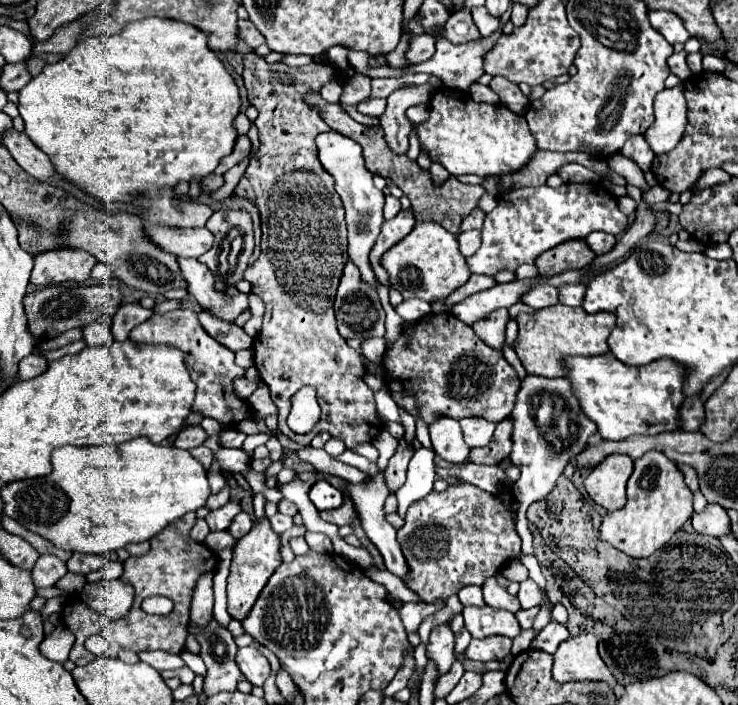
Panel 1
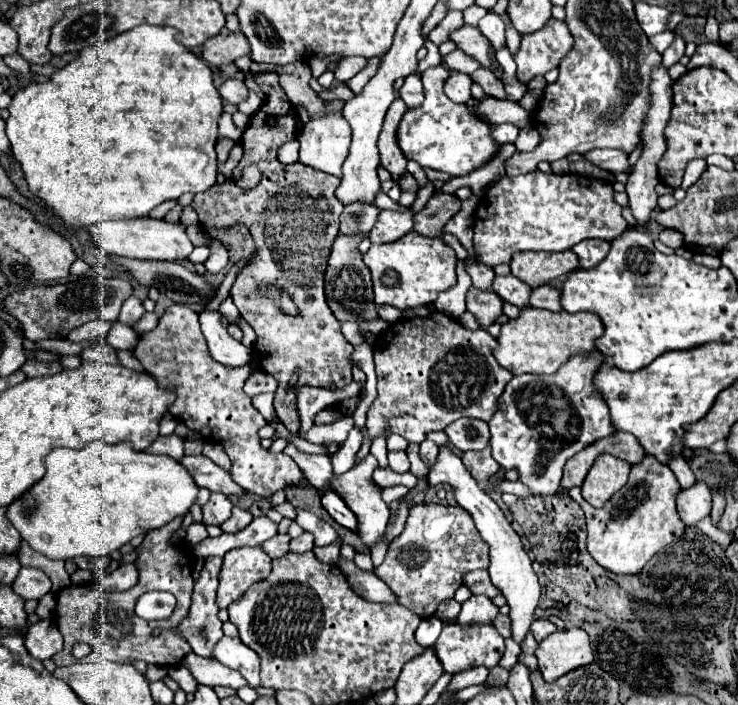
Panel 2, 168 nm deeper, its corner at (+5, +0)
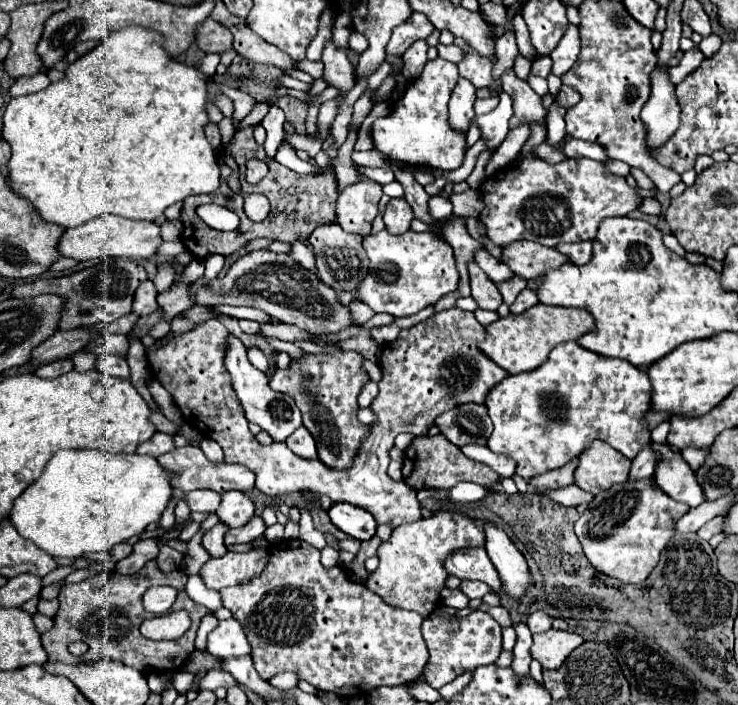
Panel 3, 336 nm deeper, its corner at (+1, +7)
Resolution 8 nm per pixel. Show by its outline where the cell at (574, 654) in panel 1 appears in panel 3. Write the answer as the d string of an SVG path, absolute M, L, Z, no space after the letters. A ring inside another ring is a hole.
M558 629L538 633L532 639L534 643L530 647L530 655L544 669L558 669L564 657L568 657L582 643L580 635L570 633L570 631L558 631Z

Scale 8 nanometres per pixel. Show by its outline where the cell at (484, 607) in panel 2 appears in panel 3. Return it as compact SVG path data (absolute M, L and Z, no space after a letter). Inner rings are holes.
M464 579L460 583L460 591L464 595L468 595L470 599L482 599L490 591L490 587L486 583L482 583L482 581L468 581L468 579Z

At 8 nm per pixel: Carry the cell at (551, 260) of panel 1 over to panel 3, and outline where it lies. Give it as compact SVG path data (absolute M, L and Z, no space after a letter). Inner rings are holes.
M514 241L502 247L500 261L510 267L510 271L526 281L542 277L546 269L558 269L568 257L562 257L556 249L538 245L534 241Z

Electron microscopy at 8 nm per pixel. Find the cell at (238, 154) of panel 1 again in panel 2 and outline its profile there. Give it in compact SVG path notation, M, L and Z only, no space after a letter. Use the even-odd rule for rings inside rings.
M218 138L218 162L222 164L222 162L226 162L228 160L228 152L232 150L232 146L234 146L234 140L230 140L230 138Z

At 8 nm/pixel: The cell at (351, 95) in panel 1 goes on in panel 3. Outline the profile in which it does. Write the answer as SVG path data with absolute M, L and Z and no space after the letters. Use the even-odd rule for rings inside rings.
M412 13L408 17L406 23L398 25L392 33L392 39L386 47L386 53L390 55L404 55L404 51L418 39L426 39L430 33L434 31L434 27L430 25L428 17L422 17L420 13Z

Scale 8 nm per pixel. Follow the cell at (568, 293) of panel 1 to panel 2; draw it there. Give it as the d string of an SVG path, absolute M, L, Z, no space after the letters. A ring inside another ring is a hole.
M538 286L532 290L532 296L530 296L530 306L534 308L546 308L546 310L552 310L552 312L560 312L562 310L562 304L560 304L560 298L562 298L562 290L556 288L556 286Z

